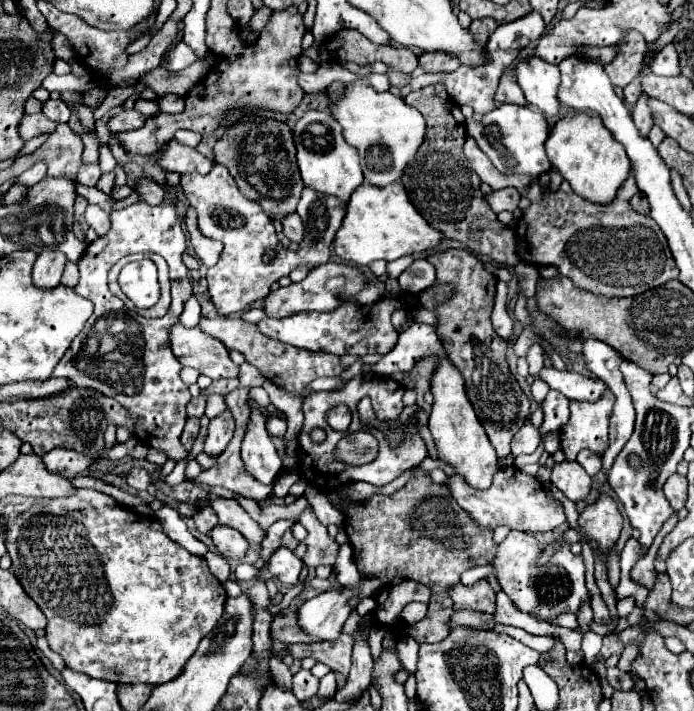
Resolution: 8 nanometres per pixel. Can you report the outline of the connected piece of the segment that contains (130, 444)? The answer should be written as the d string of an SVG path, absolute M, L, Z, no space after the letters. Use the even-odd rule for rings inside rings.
M134 437L130 438L125 443L117 443L113 448L111 448L111 450L109 450L106 457L111 461L119 460L123 456L129 455L137 444L138 440Z

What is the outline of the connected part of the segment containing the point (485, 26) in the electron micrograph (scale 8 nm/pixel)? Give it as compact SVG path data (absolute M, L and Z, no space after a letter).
M483 18L483 20L473 20L467 30L471 32L471 36L475 36L475 40L479 40L479 44L485 44L491 36L491 30L495 30L495 28L497 28L495 20Z

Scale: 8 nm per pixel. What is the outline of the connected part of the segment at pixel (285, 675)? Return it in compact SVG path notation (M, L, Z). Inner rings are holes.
M271 656L271 676L273 676L273 682L283 688L283 690L291 690L291 678L293 674L289 672L289 668L277 658L277 656Z

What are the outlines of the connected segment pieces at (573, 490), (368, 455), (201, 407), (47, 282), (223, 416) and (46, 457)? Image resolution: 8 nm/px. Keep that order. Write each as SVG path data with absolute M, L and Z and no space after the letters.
M557 462L551 470L551 484L555 484L569 500L583 500L589 494L591 478L577 462Z
M361 430L339 440L335 456L347 464L367 464L377 456L377 440L371 432Z
M197 396L187 404L187 416L201 416L205 412L205 396Z
M45 250L33 266L33 280L39 288L53 288L59 284L67 258L59 250Z
M231 410L221 412L219 416L215 416L215 420L211 420L209 424L209 436L205 440L205 452L207 454L221 454L223 448L229 444L229 440L233 438L235 432L235 418L231 416Z
M53 448L51 452L43 454L43 462L49 472L57 472L57 474L71 478L71 476L85 472L91 464L97 462L97 458L87 456L83 452L67 450L67 448Z

